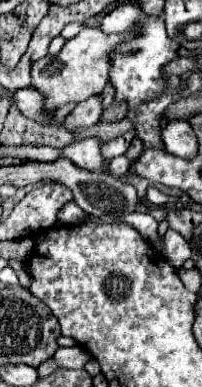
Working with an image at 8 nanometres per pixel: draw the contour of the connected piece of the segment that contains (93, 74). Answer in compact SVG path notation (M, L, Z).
M84 27L76 37L68 39L56 55L46 55L32 63L30 87L44 97L44 109L56 111L68 103L80 103L92 95L98 95L108 83L108 47L116 39L108 39L100 29Z

